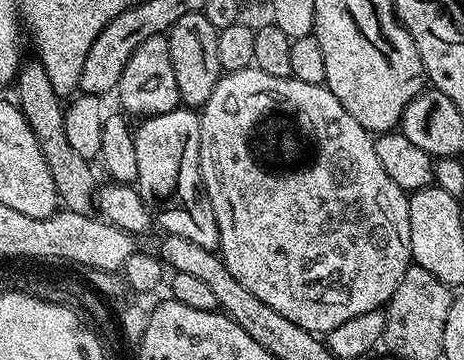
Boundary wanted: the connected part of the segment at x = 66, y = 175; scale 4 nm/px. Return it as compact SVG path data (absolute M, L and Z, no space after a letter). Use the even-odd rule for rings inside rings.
M37 59L19 67L17 76L17 104L28 121L40 147L57 191L62 206L73 214L91 215L95 209L97 182L91 168L92 164L81 158L66 138L64 125L64 106L62 98L56 95L52 80L45 71L42 62Z

